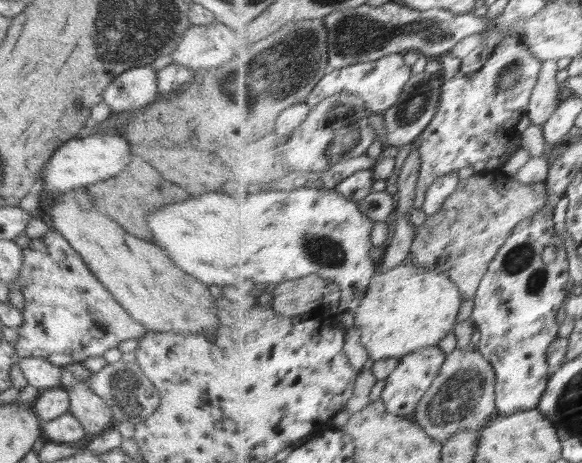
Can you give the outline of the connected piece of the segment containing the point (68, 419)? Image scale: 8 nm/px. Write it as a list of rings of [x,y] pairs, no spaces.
[[[69,411],[50,421],[41,421],[41,430],[45,440],[56,444],[80,441],[86,437],[81,423]]]

